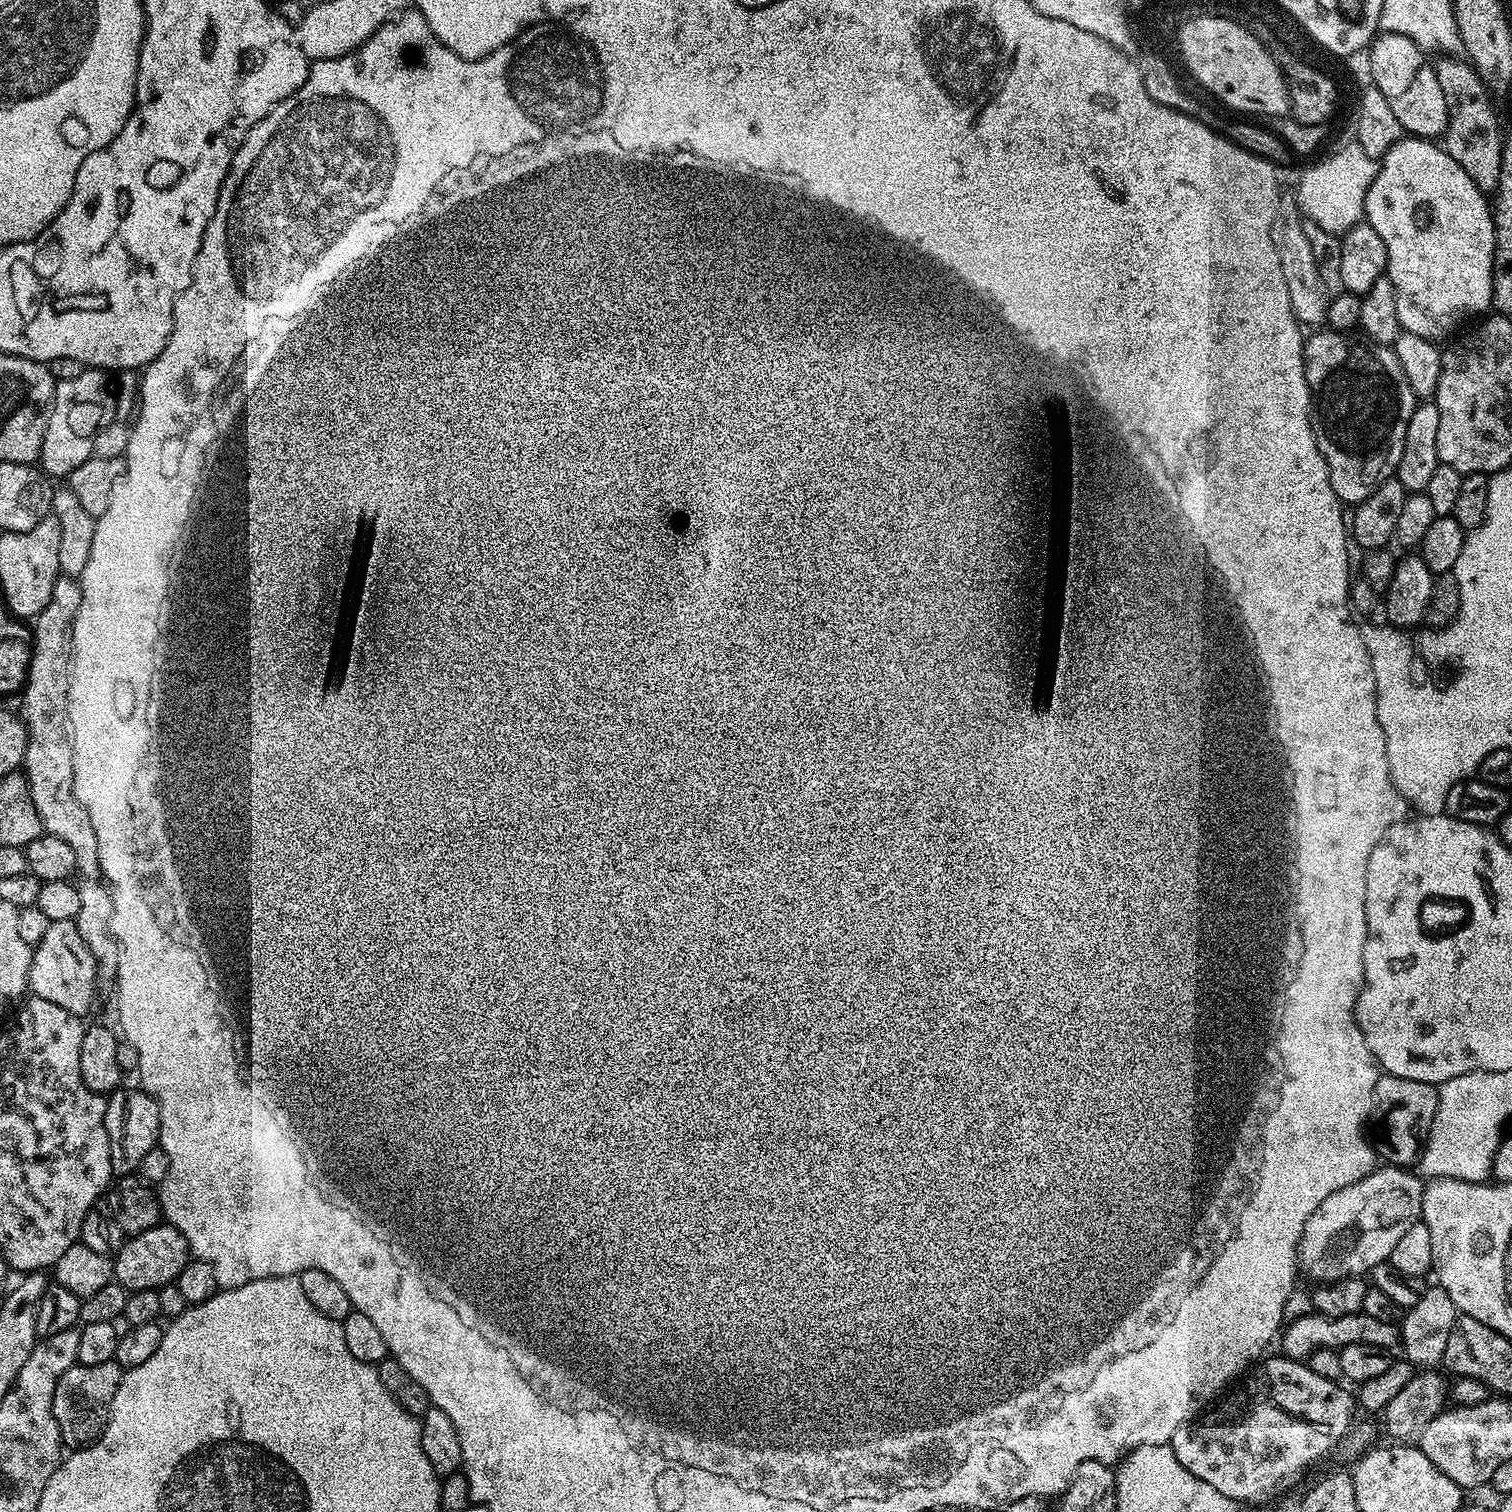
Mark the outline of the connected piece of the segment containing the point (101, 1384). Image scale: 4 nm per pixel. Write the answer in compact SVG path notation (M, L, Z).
M115 1360L101 1362L98 1366L82 1366L75 1364L58 1378L58 1386L54 1386L52 1409L54 1422L58 1422L60 1442L65 1449L79 1450L89 1448L99 1440L106 1430L108 1419L112 1413L114 1394L118 1394L118 1386L124 1379L125 1369Z

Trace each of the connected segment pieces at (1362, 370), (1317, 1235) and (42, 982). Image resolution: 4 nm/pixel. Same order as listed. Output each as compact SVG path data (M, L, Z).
M1316 330L1313 336L1309 335L1304 341L1304 373L1308 379L1308 392L1312 396L1312 433L1316 435L1316 445L1318 450L1326 458L1328 463L1328 473L1330 474L1330 486L1334 494L1341 502L1348 506L1360 504L1382 482L1393 479L1396 474L1396 467L1402 458L1402 446L1406 442L1406 426L1410 426L1410 414L1414 414L1418 397L1414 390L1410 390L1410 382L1406 382L1406 374L1402 366L1396 360L1395 351L1387 344L1374 344L1371 340L1360 334L1349 334L1347 332L1338 332L1335 330Z
M1404 1166L1377 1167L1366 1178L1330 1194L1306 1222L1298 1249L1299 1271L1308 1272L1309 1278L1316 1280L1312 1282L1320 1284L1332 1284L1335 1280L1345 1280L1348 1276L1360 1278L1371 1273L1378 1262L1391 1257L1398 1238L1402 1238L1402 1234L1406 1234L1406 1230L1410 1230L1410 1226L1421 1219L1423 1197L1424 1184L1421 1177Z
M75 920L49 923L42 942L35 944L32 950L28 975L31 995L46 998L46 1002L54 1002L54 1006L62 1006L62 1010L70 1010L70 1014L84 1018L96 1000L96 984L96 959L76 929Z

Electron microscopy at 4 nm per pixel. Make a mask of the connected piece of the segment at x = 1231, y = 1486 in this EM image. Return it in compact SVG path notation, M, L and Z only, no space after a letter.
M1283 1354L1270 1356L1261 1359L1207 1411L1182 1425L1170 1441L1178 1462L1182 1462L1182 1466L1186 1466L1194 1478L1202 1478L1206 1486L1214 1486L1218 1494L1226 1494L1226 1498L1234 1502L1264 1500L1271 1492L1278 1491L1287 1480L1294 1479L1303 1468L1310 1467L1319 1456L1326 1455L1331 1448L1333 1451L1354 1420L1354 1396L1343 1388L1343 1383L1321 1378L1308 1368L1307 1363L1289 1360Z

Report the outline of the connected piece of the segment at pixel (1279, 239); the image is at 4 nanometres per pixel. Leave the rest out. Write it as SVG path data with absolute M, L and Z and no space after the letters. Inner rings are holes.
M1281 195L1276 206L1276 217L1272 223L1272 241L1278 254L1278 262L1282 266L1282 278L1286 278L1286 290L1290 294L1290 302L1292 303L1292 309L1294 310L1296 319L1304 326L1308 326L1308 324L1320 326L1323 325L1328 318L1330 291L1328 292L1329 285L1326 283L1324 277L1320 275L1320 271L1316 266L1314 250L1310 250L1310 242L1304 233L1304 225L1305 221L1302 219L1302 213L1297 205L1295 195Z

